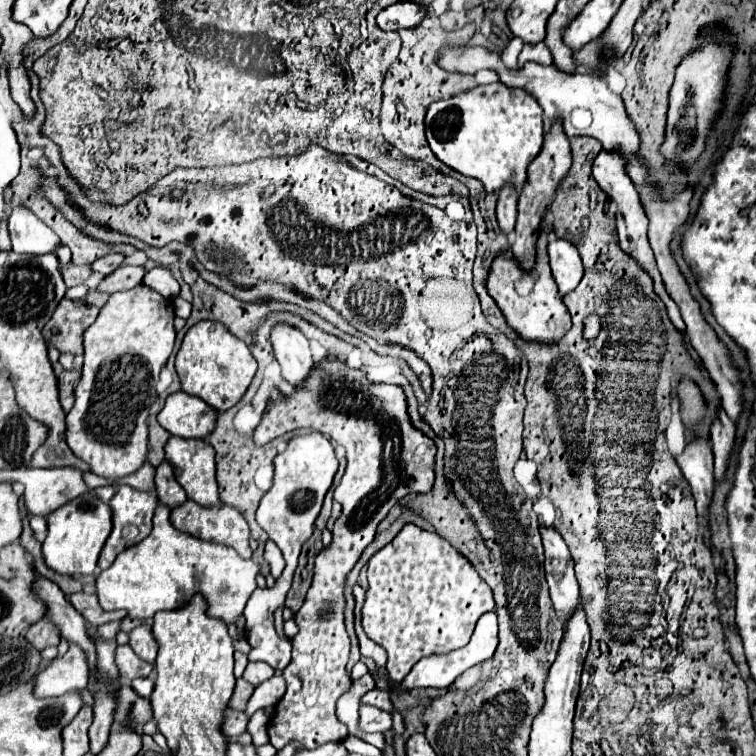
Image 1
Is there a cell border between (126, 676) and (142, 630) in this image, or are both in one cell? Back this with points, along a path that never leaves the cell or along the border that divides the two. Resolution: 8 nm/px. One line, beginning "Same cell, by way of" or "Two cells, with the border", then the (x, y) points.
Two cells, with the border (128, 644), (133, 648), (133, 651), (135, 651), (135, 653), (141, 659), (144, 659), (145, 661), (154, 664)

